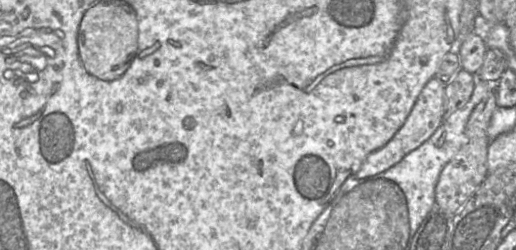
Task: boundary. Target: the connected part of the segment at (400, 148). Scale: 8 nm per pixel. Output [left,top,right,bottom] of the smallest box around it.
[358,78,447,178]

